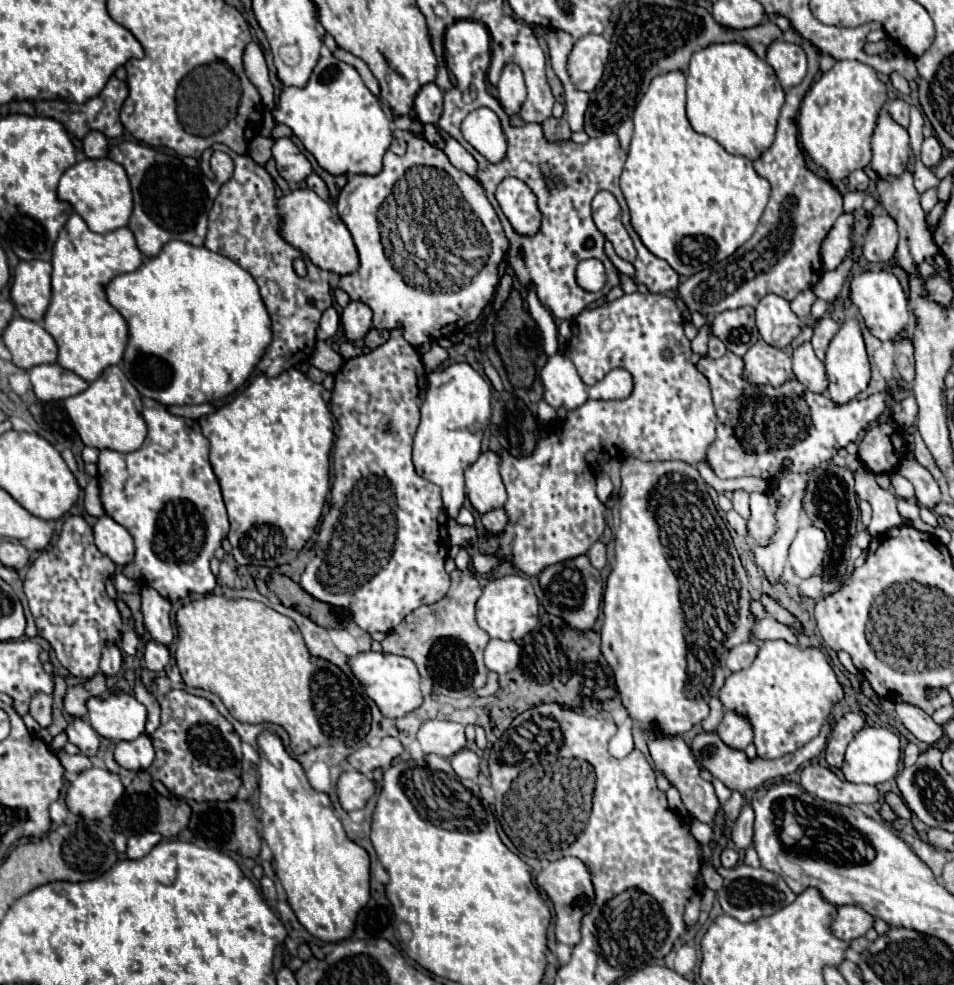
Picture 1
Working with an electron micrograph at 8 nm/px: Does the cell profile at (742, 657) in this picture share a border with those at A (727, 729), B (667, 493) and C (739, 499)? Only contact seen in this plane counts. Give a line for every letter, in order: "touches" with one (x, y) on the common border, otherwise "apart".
A: apart
B: touches (723, 665)
C: apart

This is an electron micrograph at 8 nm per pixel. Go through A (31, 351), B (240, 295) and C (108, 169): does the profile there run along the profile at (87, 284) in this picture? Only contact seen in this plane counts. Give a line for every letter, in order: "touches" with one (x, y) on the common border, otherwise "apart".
A: touches (53, 339)
B: touches (117, 309)
C: touches (92, 230)

